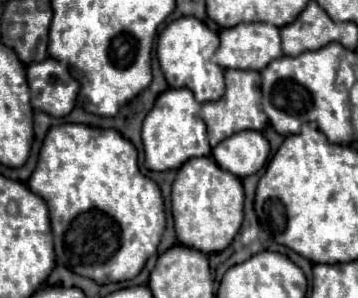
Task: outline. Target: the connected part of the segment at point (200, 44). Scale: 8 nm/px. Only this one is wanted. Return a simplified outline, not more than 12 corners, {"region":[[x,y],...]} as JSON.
{"region":[[195,17],[169,23],[157,57],[169,87],[219,101],[219,35]]}

